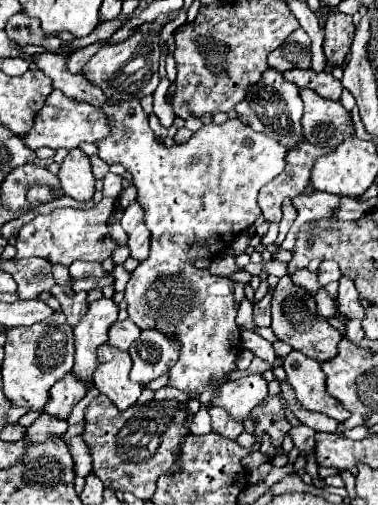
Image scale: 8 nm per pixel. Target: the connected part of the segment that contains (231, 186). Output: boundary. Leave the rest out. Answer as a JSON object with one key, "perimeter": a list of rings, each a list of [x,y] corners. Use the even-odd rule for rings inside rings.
{"perimeter":[[[57,53],[35,55],[35,63],[53,81],[55,89],[63,91],[67,97],[77,99],[81,103],[93,103],[93,107],[99,107],[109,119],[111,131],[105,139],[97,141],[99,149],[97,155],[109,165],[111,163],[123,165],[133,175],[133,185],[137,187],[137,201],[145,211],[145,225],[151,231],[151,253],[131,273],[131,281],[127,283],[125,289],[129,319],[139,329],[157,329],[163,333],[173,331],[177,335],[177,339],[181,341],[181,357],[169,369],[169,385],[185,391],[191,399],[197,399],[203,407],[211,407],[213,395],[217,395],[219,385],[227,381],[229,373],[237,369],[235,361],[237,353],[241,351],[239,347],[241,329],[235,323],[237,315],[237,303],[233,297],[235,285],[231,279],[213,277],[205,269],[195,269],[189,261],[193,257],[213,257],[221,249],[229,247],[243,229],[255,223],[255,219],[261,215],[261,209],[257,205],[257,193],[265,183],[269,183],[283,171],[287,149],[279,145],[275,139],[269,139],[267,135],[253,131],[249,125],[241,123],[239,119],[227,119],[221,125],[215,123],[203,125],[199,131],[193,133],[187,143],[165,147],[164,143],[159,143],[153,137],[153,131],[149,127],[145,111],[141,109],[139,99],[122,102],[107,99],[103,91],[91,85],[81,73],[71,75],[65,67],[65,61],[67,59]]]}

